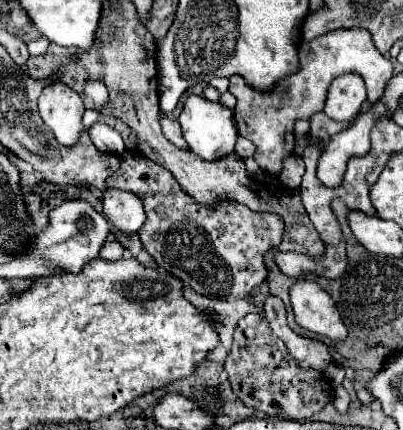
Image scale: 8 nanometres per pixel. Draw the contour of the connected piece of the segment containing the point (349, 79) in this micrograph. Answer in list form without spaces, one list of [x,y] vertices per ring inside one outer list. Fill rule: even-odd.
[[[344,74],[336,78],[336,82],[332,82],[324,112],[336,122],[352,122],[360,114],[364,102],[366,102],[364,82],[360,82],[356,74]]]

